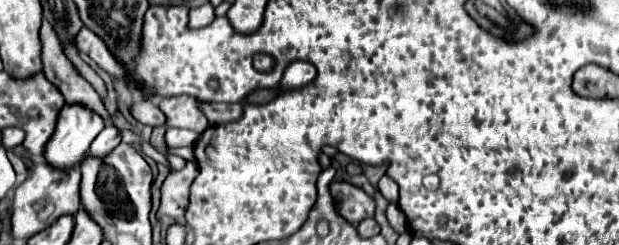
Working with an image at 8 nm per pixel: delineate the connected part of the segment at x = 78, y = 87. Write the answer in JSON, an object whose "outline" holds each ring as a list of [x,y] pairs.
{"outline":[[[43,20],[41,42],[43,42],[43,74],[51,84],[59,88],[59,92],[65,96],[65,102],[85,104],[91,110],[97,110],[97,114],[101,114],[105,122],[109,122],[109,112],[103,108],[99,94],[83,76],[79,76],[75,66],[63,54],[59,36],[49,20]]]}

